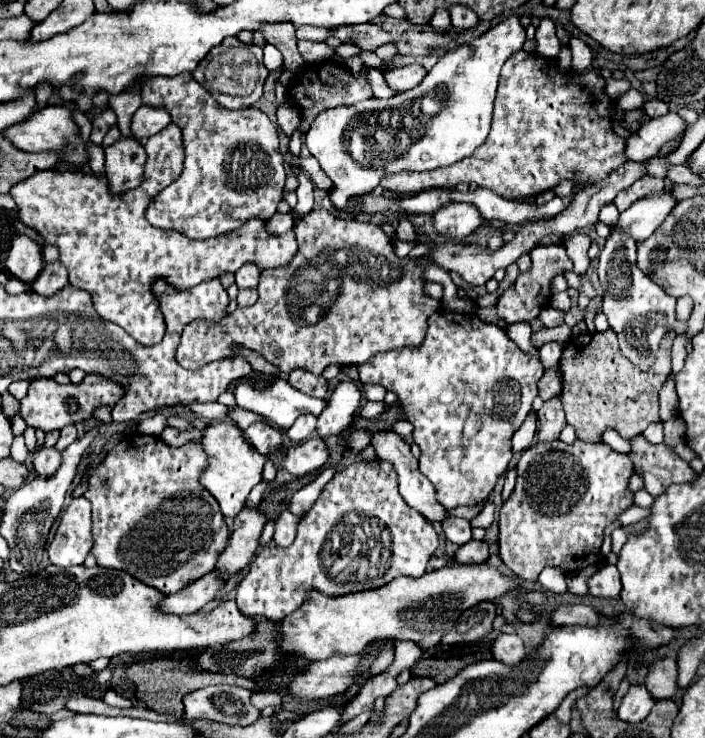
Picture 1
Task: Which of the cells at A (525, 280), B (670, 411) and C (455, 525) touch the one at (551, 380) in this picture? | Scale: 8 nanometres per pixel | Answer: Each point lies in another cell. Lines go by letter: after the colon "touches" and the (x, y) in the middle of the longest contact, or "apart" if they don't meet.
A: apart
B: apart
C: apart

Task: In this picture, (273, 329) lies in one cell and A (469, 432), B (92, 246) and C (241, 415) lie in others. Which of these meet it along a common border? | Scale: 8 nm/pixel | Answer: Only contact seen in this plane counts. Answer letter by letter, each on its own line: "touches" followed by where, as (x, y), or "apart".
A: touches (405, 346)
B: touches (291, 258)
C: apart

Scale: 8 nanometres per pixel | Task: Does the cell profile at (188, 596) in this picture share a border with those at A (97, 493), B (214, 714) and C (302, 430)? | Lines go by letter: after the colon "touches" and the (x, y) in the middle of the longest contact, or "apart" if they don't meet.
A: touches (190, 583)
B: apart
C: apart

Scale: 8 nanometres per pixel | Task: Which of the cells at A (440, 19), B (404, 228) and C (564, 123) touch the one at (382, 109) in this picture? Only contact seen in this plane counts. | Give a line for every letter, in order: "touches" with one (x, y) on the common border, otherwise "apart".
A: apart
B: apart
C: touches (479, 146)

